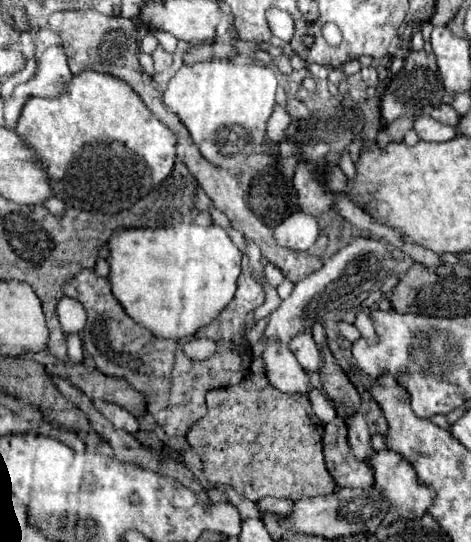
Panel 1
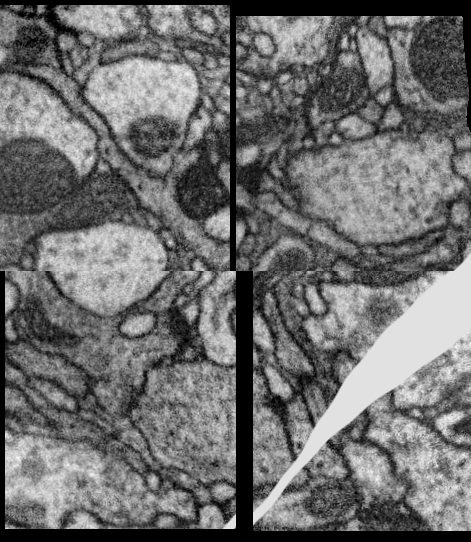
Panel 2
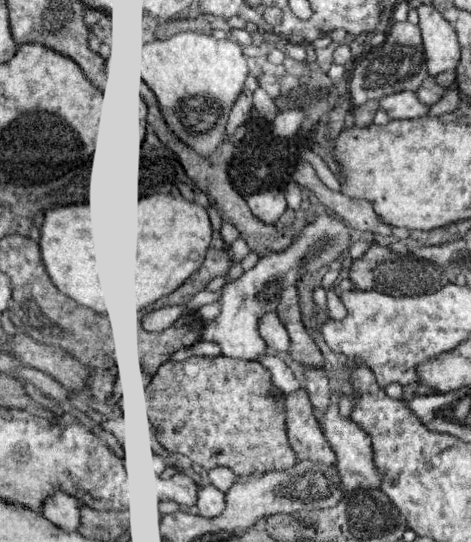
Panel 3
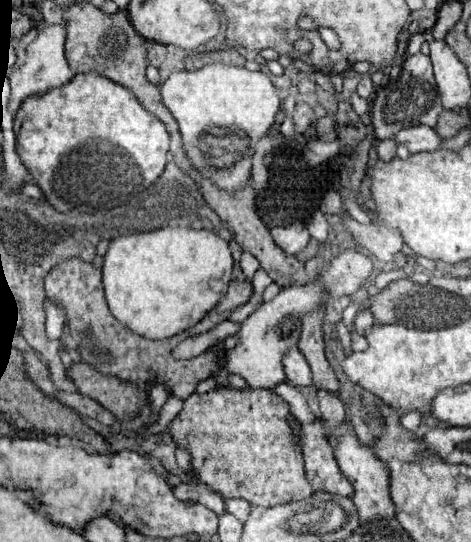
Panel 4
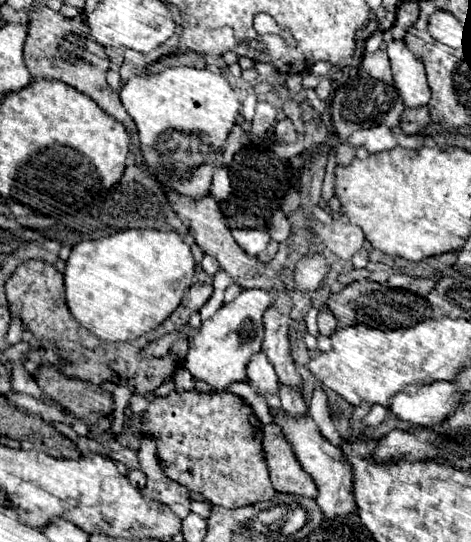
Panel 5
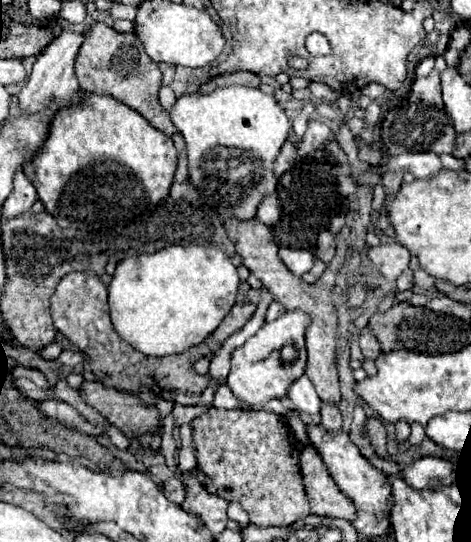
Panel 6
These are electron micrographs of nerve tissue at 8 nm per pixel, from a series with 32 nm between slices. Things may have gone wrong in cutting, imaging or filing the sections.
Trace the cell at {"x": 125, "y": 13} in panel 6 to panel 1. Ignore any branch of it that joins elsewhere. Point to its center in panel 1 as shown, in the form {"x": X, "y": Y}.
{"x": 132, "y": 3}

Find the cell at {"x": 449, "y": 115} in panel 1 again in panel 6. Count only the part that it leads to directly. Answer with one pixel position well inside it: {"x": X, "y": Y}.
{"x": 465, "y": 145}

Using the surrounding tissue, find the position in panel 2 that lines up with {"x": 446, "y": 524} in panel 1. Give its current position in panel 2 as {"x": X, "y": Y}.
{"x": 425, "y": 512}

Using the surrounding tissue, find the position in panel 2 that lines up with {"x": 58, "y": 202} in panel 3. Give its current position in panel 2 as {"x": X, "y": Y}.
{"x": 54, "y": 229}

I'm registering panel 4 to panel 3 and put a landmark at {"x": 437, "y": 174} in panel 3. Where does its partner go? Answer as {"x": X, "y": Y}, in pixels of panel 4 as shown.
{"x": 463, "y": 206}

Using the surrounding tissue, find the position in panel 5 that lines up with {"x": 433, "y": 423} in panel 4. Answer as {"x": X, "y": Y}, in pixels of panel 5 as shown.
{"x": 396, "y": 422}

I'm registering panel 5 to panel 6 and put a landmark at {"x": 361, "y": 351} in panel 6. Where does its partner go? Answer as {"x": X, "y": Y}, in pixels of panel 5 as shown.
{"x": 318, "y": 329}

